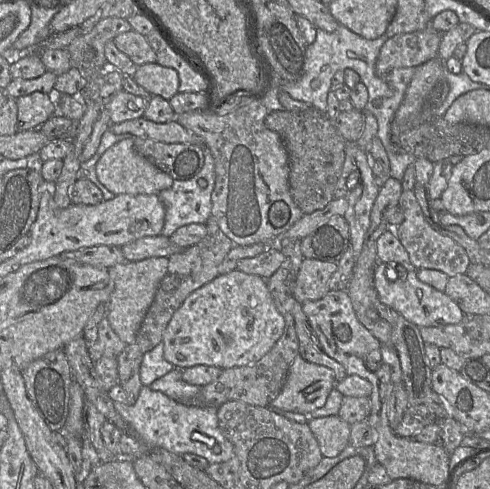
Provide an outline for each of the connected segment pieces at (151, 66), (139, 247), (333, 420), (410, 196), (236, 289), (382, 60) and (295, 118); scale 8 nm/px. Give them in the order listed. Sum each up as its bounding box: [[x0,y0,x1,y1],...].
[[132,62,178,101],[121,236,184,261],[308,415,351,458],[390,190,471,277],[163,269,285,370],[376,26,442,75],[264,106,346,214]]

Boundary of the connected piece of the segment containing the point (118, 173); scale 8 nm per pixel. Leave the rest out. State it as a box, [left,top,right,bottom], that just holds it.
[96,138,174,195]

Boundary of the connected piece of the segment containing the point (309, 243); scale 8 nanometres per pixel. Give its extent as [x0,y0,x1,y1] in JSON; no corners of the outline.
[301,216,350,262]

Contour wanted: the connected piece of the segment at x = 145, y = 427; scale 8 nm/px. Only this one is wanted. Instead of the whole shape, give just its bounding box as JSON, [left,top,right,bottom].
[114,385,233,464]

